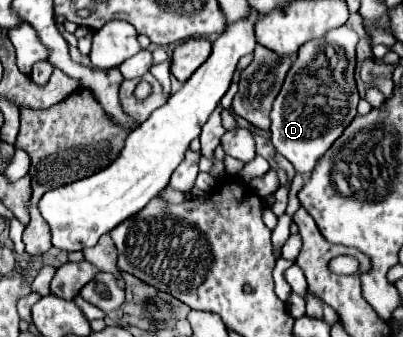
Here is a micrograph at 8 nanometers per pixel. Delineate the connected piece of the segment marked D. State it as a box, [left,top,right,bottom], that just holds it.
[271,26,359,176]

